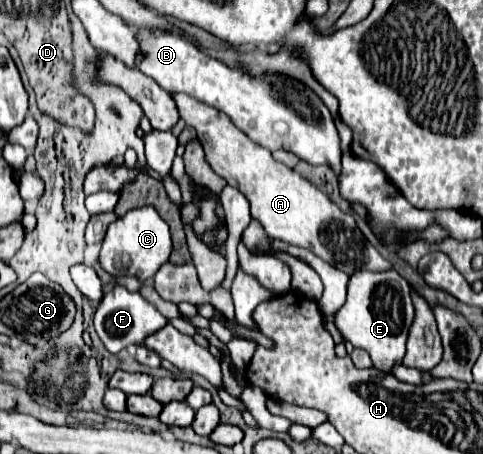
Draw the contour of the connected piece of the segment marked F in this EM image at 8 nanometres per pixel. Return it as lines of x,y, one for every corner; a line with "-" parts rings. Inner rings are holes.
116,285
112,293
104,295
94,315
94,329
110,353
120,353
130,345
142,345
146,335
152,335
152,331
160,331
166,323
168,319
162,317
152,303
148,303
140,293
130,293
122,285

